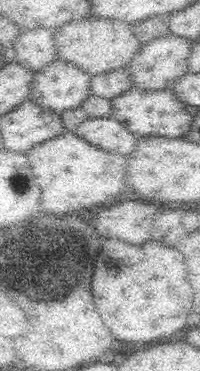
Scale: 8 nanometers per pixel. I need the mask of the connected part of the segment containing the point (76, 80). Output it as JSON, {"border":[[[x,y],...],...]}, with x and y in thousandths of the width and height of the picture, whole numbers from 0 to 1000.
{"border":[[[280,162],[185,191],[155,270],[280,302],[400,288],[460,253],[465,208],[390,173]]]}

